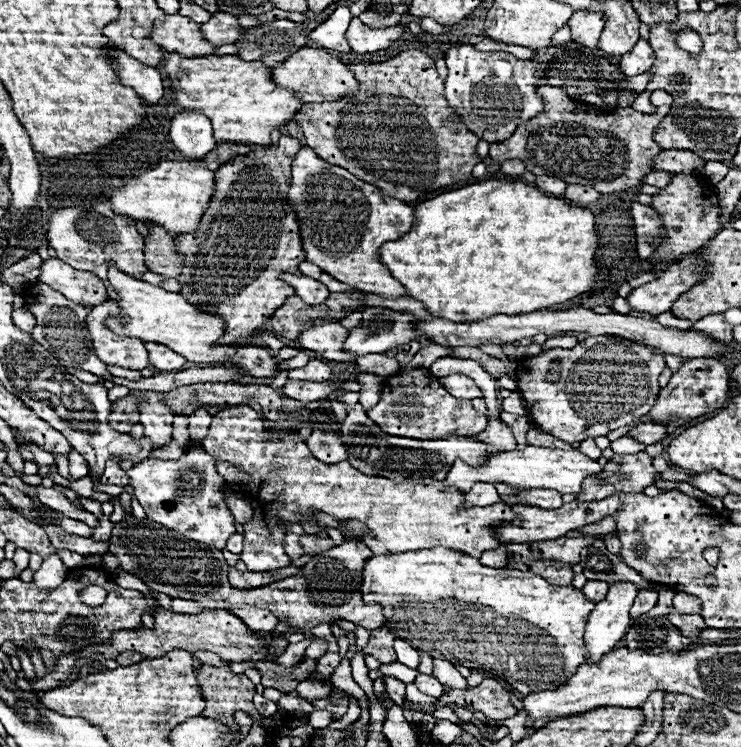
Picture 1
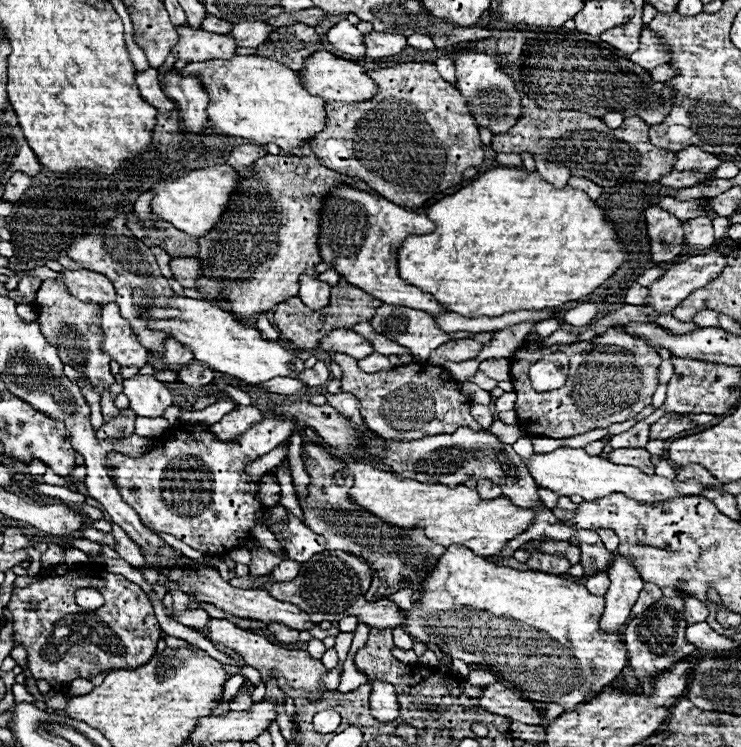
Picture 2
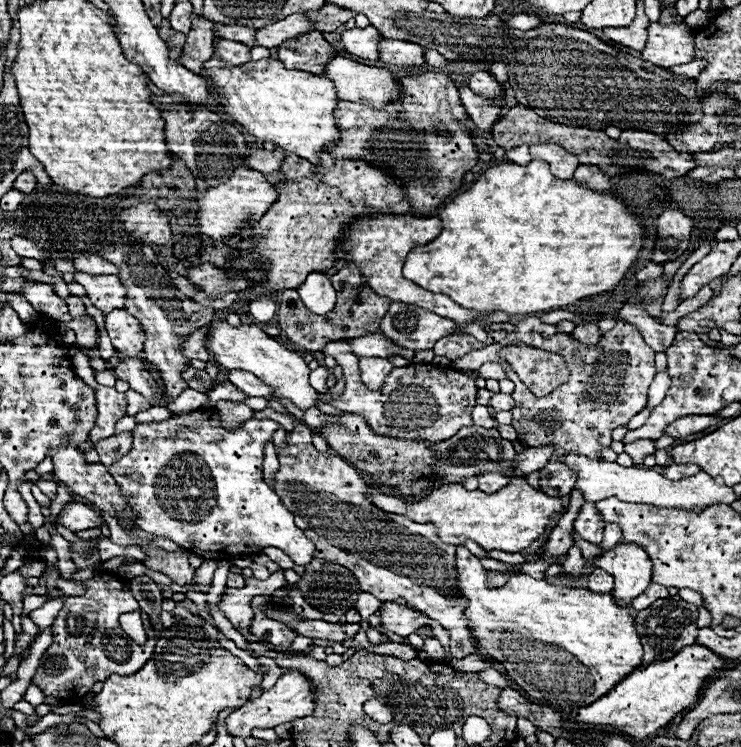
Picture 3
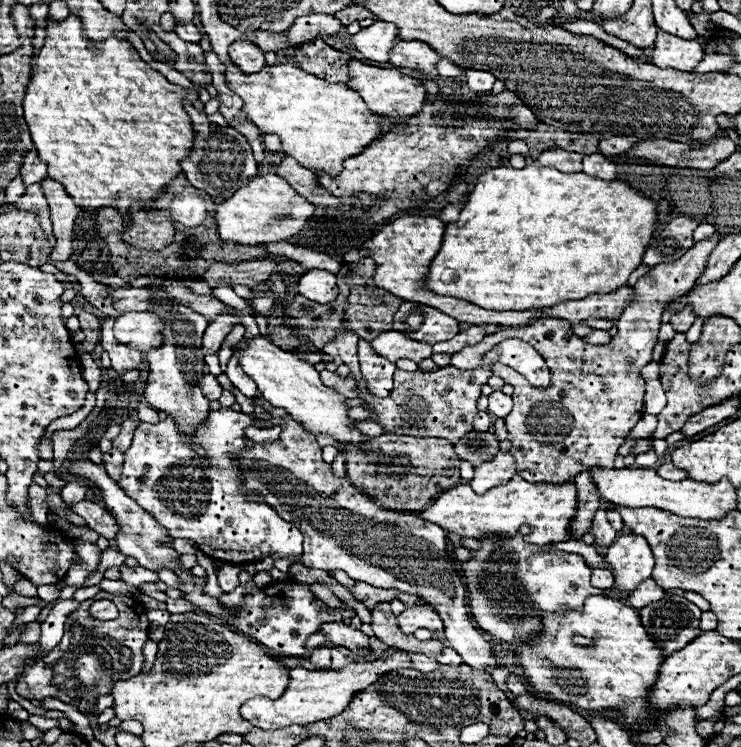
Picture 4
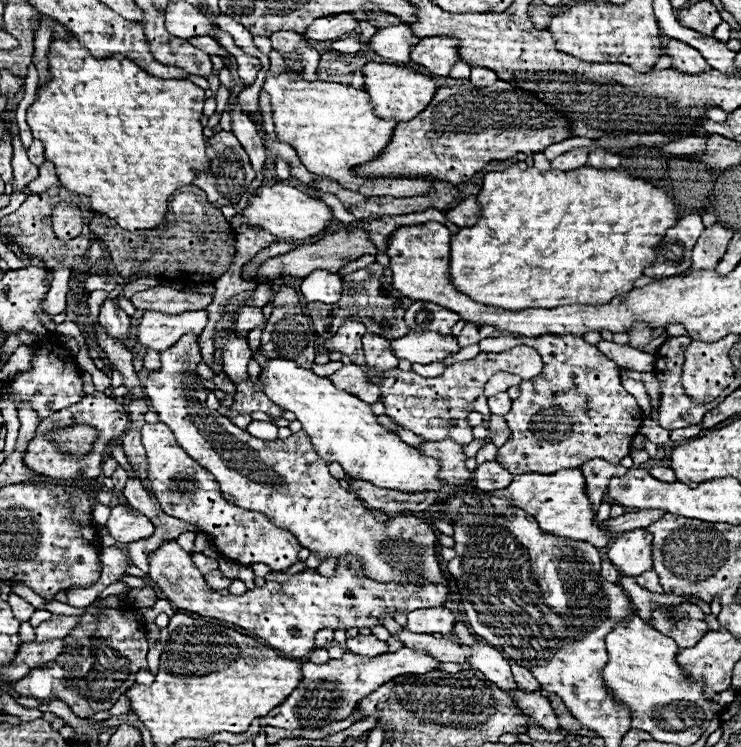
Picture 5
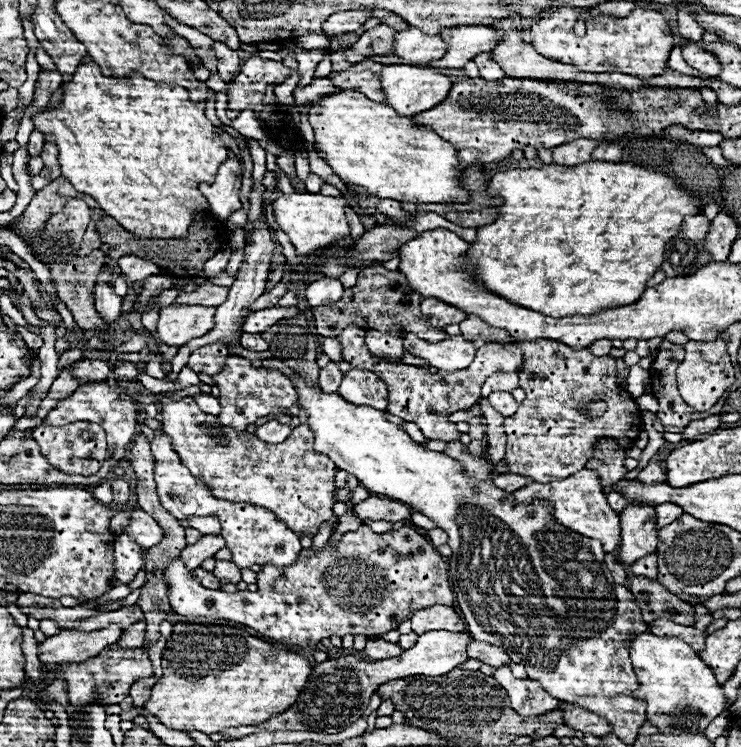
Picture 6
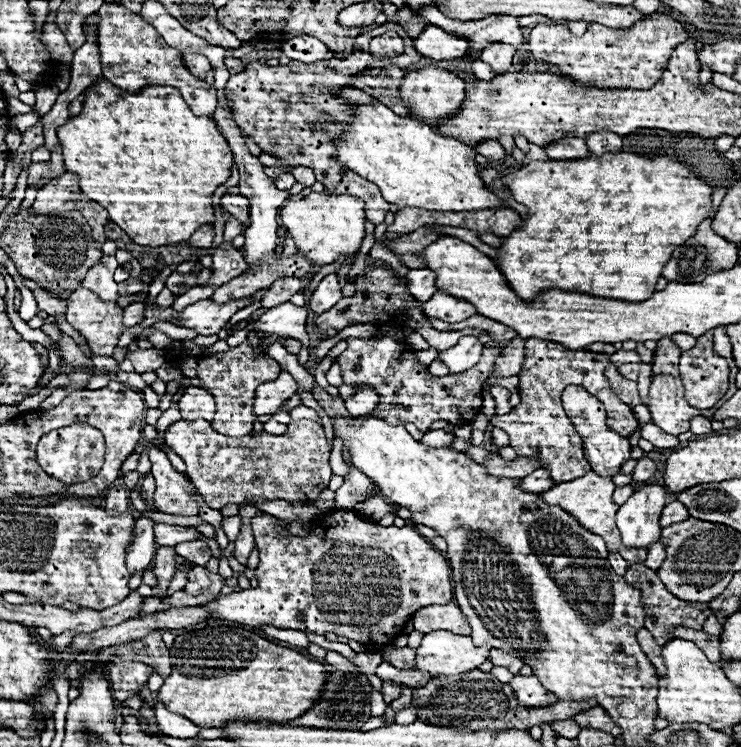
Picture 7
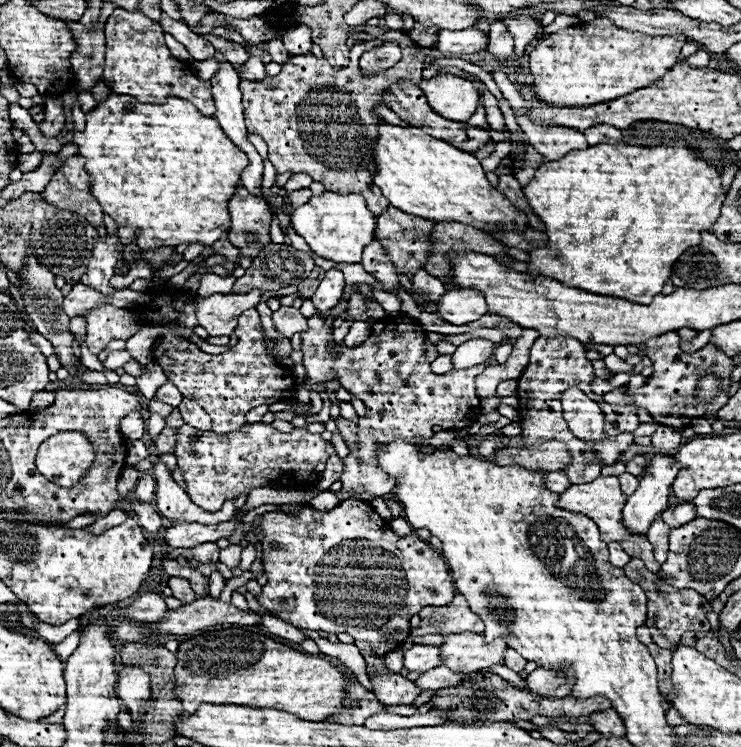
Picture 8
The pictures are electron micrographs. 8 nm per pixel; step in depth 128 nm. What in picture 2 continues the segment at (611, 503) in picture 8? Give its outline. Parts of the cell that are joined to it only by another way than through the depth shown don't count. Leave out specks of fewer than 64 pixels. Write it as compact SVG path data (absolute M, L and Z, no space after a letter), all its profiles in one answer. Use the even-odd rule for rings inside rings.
M362 462L348 464L346 472L354 476L350 498L356 504L368 508L368 512L374 512L398 528L414 528L418 520L424 520L426 536L440 546L464 544L478 556L486 558L504 550L510 540L534 524L536 510L514 506L506 496L498 496L496 500L482 500L476 490L466 486L448 488L444 484L416 482Z

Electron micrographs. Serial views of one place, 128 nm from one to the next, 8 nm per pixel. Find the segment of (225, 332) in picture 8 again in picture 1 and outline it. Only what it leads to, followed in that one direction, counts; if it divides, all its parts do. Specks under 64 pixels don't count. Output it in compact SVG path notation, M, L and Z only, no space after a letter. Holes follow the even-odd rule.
M108 300L100 306L94 306L86 316L86 324L92 334L96 356L104 364L116 364L130 370L144 370L150 364L144 342L130 336L118 336L104 322L106 318L118 314L120 314L118 304Z

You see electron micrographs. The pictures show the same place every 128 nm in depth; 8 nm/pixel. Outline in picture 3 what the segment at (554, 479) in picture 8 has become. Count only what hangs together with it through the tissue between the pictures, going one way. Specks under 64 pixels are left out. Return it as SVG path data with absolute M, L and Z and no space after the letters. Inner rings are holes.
M544 446L544 448L528 448L520 454L514 456L514 474L530 474L534 470L540 470L546 466L548 458L552 456L554 448ZM486 472L486 474L480 474L480 476L478 476L478 482L480 482L478 488L480 488L482 492L492 494L492 492L498 492L500 488L504 488L510 480L508 480L506 474L500 474L500 472Z

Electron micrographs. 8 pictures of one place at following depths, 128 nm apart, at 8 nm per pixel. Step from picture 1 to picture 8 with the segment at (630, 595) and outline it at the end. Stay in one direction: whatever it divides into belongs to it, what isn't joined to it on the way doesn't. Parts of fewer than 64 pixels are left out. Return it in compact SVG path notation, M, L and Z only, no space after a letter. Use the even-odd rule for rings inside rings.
M672 454L652 456L644 476L640 478L638 488L632 496L628 496L628 502L622 510L624 526L630 532L644 534L656 518L656 514L660 514L668 506L672 482L676 480L676 474L682 468L684 466L676 462Z

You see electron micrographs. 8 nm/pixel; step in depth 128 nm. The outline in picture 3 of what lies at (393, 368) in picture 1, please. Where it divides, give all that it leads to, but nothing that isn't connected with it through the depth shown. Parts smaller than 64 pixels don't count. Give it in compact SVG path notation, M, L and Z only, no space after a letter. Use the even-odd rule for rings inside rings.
M360 358L358 366L362 372L362 382L370 390L380 390L384 386L388 372L394 368L388 360L368 360L368 358Z

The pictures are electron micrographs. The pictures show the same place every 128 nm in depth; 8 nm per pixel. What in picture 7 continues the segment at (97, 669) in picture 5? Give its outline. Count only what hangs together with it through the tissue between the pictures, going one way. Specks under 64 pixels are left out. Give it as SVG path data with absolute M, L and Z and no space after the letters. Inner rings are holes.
M110 662L104 666L106 676L110 678L112 696L120 702L138 696L142 698L140 690L148 684L150 676L154 674L154 668L148 664L122 664L122 662Z

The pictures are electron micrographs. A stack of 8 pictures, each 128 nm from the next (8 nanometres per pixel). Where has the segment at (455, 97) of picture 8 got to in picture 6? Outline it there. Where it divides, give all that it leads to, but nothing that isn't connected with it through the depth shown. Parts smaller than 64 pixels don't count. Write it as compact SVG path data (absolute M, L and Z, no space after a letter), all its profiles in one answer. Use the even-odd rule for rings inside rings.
M384 66L382 70L382 90L386 94L386 102L388 106L392 106L396 112L400 112L400 116L416 116L420 112L426 112L430 108L434 108L436 104L440 104L440 100L444 100L452 88L452 78L436 72L434 68L420 68L420 66Z

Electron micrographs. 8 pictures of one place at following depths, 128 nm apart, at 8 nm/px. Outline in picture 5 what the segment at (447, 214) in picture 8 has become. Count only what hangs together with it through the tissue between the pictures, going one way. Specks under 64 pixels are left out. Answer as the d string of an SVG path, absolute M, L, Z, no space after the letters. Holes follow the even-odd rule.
M282 72L276 78L266 78L264 92L270 94L272 104L272 118L276 126L276 134L282 142L290 144L300 156L302 164L318 176L326 176L338 184L342 184L346 190L360 192L368 198L372 196L394 196L394 198L412 198L412 196L424 196L428 192L434 192L432 184L436 178L422 176L422 178L410 178L410 176L382 176L382 178L366 178L356 176L352 170L356 166L362 166L370 160L380 158L384 152L382 148L388 146L392 140L396 120L384 120L376 116L370 98L364 90L346 88L338 82L306 82L302 78L292 78L288 72Z

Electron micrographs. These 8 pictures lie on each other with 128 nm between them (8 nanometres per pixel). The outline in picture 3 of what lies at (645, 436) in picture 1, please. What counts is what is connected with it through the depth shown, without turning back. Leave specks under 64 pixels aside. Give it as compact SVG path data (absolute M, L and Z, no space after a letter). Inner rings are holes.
M706 414L706 416L684 416L684 418L678 418L676 422L672 422L668 428L666 428L666 434L668 436L674 436L674 438L686 438L690 434L696 434L700 430L706 430L714 424L718 424L722 418L718 414Z

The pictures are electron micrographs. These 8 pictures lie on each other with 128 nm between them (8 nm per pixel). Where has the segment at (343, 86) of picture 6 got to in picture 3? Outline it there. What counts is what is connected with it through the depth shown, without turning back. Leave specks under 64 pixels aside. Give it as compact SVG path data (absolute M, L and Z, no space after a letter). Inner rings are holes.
M310 32L296 40L288 40L278 46L276 54L288 68L300 68L302 72L312 72L316 76L324 74L326 64L334 56L336 50L322 38L322 32Z

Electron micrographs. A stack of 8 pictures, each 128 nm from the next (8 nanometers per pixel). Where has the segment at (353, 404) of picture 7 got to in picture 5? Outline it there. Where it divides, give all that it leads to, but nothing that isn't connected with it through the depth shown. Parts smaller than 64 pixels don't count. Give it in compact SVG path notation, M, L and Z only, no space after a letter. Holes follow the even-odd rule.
M348 364L342 366L342 370L338 370L336 374L330 376L330 380L344 392L352 392L352 396L360 396L364 398L368 404L380 402L380 386L370 382L368 374L356 366L356 364Z

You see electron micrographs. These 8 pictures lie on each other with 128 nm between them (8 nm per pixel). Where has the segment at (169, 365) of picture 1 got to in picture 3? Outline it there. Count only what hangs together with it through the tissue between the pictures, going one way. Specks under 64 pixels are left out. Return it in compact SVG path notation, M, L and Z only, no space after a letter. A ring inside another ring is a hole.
M200 328L196 330L194 334L190 334L186 340L184 340L184 354L188 358L194 358L194 360L208 360L208 350L206 350L206 336L208 336L208 328Z

